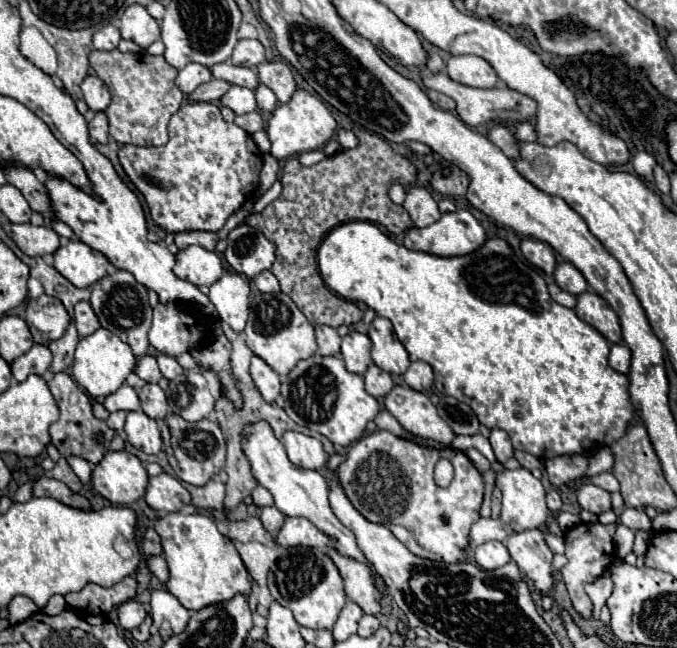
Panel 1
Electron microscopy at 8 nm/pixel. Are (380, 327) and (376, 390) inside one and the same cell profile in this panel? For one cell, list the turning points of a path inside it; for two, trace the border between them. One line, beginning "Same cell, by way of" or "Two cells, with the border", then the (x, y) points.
Two cells, with the border (372, 363), (375, 363), (379, 368), (381, 368), (381, 370), (385, 370), (385, 372), (388, 372), (390, 375), (394, 377)

